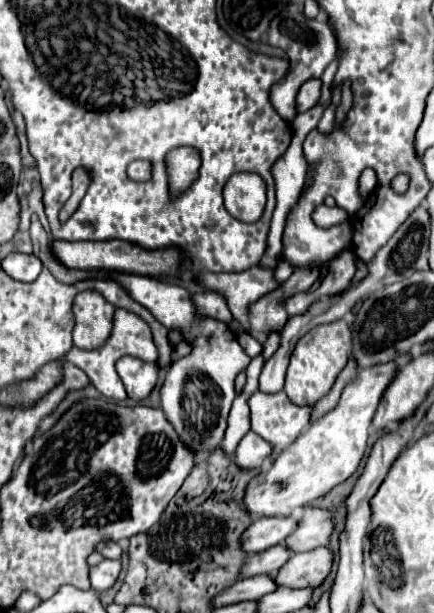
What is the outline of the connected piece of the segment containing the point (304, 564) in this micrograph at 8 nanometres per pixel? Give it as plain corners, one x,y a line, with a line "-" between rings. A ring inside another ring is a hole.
323,546
309,552
293,554
293,560
281,568
277,580
287,588
307,588
319,586
331,572
333,566
333,550

